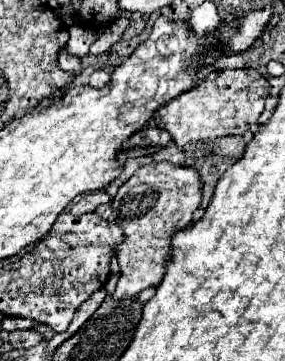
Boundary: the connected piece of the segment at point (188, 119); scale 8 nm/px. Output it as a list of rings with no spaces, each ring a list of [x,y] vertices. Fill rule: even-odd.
[[[255,68],[213,72],[197,90],[187,90],[159,110],[159,128],[167,130],[179,148],[219,136],[241,136],[247,130],[259,128],[259,116],[265,110],[267,96],[269,82]]]

